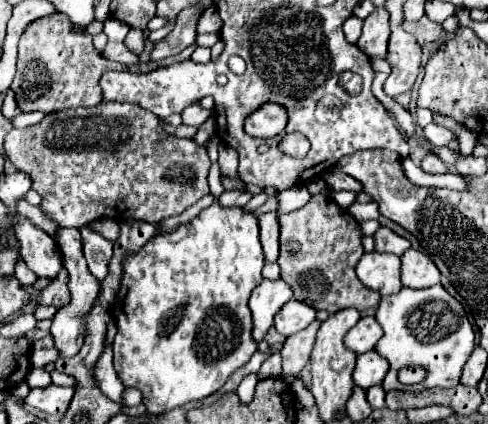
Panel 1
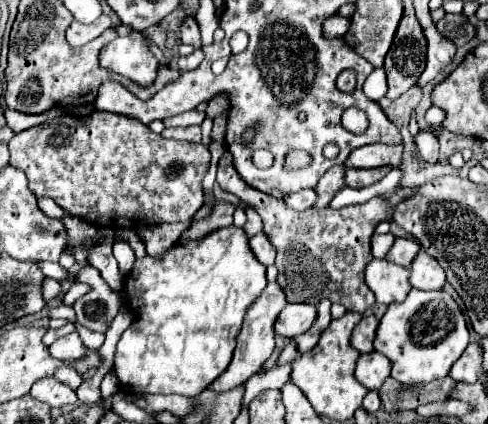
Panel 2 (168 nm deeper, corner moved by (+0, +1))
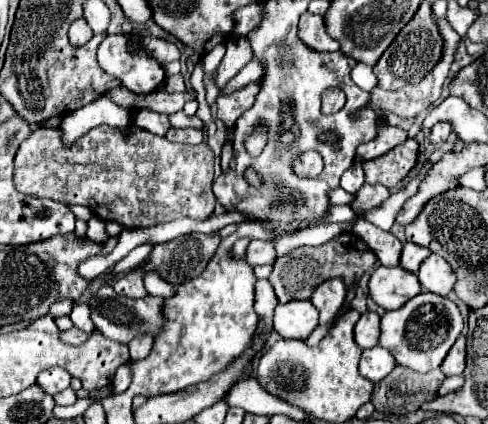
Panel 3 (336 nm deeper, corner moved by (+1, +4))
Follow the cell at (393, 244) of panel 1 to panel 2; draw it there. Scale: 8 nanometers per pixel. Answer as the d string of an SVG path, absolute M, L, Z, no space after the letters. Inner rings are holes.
M397 239L395 245L391 247L389 255L387 255L387 261L395 263L395 265L403 265L403 267L411 267L413 259L417 257L421 245L413 239Z

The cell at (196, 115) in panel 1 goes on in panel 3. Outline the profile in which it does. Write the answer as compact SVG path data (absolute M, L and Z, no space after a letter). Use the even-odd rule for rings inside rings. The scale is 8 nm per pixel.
M182 110L168 116L174 128L202 128L202 120L198 116L186 116Z

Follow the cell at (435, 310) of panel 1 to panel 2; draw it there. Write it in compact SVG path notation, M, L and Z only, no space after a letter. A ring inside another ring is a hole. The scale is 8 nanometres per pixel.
M413 289L403 303L391 303L387 307L375 335L375 351L391 361L391 377L403 385L447 377L467 343L469 331L465 317L455 299L445 291Z

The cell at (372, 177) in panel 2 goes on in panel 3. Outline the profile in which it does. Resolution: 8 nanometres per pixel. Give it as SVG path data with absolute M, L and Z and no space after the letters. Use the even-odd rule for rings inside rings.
M408 138L404 144L392 148L378 160L368 160L362 164L368 184L384 184L388 188L396 186L416 164L418 142Z

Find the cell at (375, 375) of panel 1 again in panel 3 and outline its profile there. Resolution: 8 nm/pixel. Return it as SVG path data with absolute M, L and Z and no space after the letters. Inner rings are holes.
M374 346L362 352L360 374L372 382L380 382L382 378L386 378L394 370L394 366L394 356L382 346Z

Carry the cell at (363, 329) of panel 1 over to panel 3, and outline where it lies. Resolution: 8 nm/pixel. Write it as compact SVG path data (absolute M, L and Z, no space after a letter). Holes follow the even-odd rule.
M366 310L354 328L356 344L360 348L374 348L378 344L378 336L380 336L380 316L372 310Z

